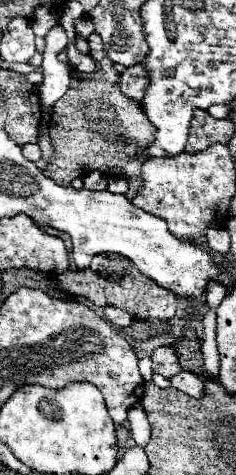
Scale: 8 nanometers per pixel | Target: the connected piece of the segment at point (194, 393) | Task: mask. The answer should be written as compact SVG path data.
M180 371L178 375L170 377L170 383L172 383L174 389L178 389L178 391L190 395L190 397L196 397L196 399L202 397L202 387L204 387L204 383L200 381L200 377L196 377L196 375L190 373L190 371Z

